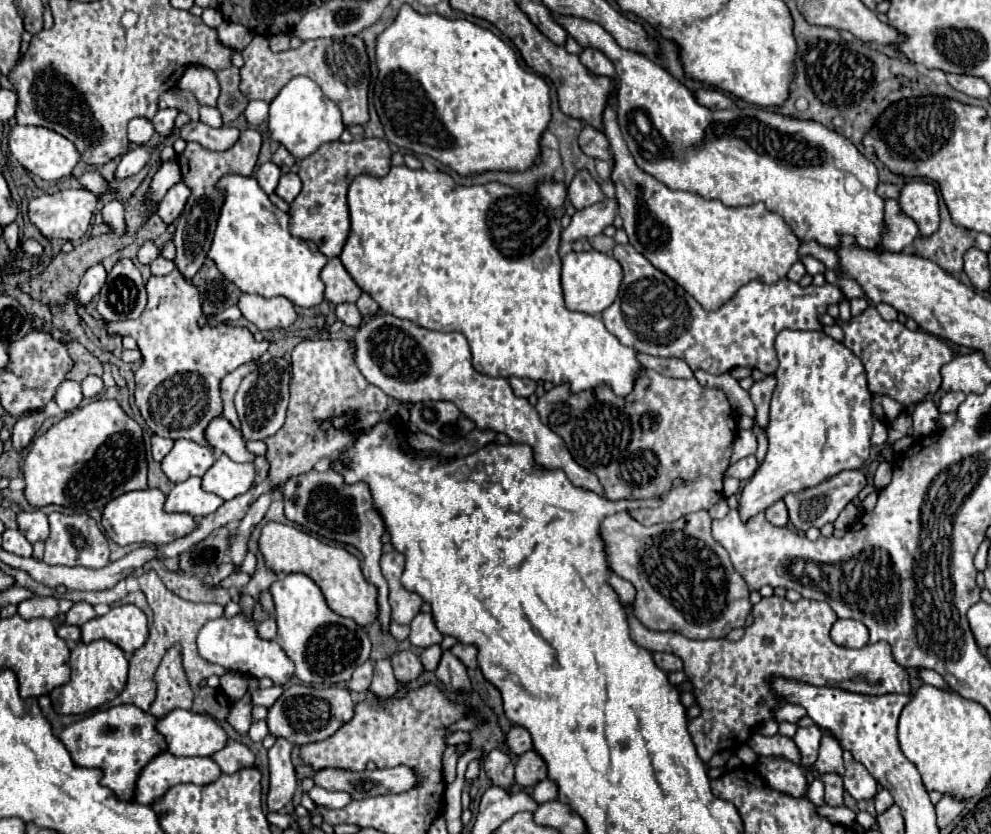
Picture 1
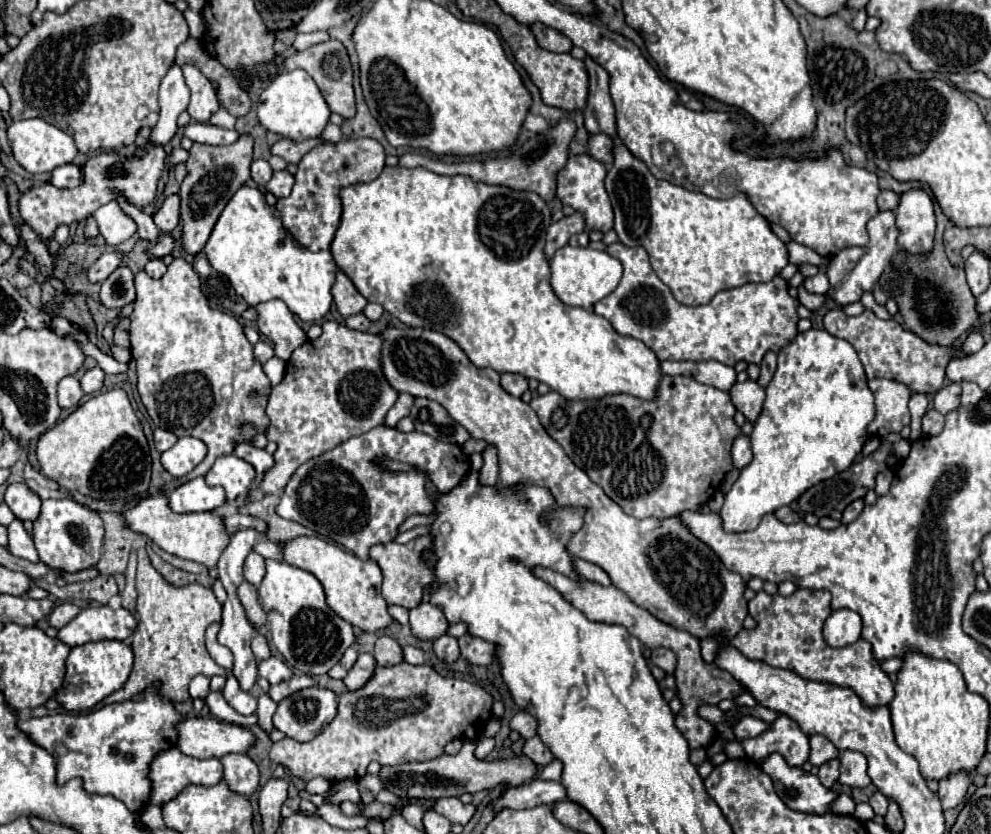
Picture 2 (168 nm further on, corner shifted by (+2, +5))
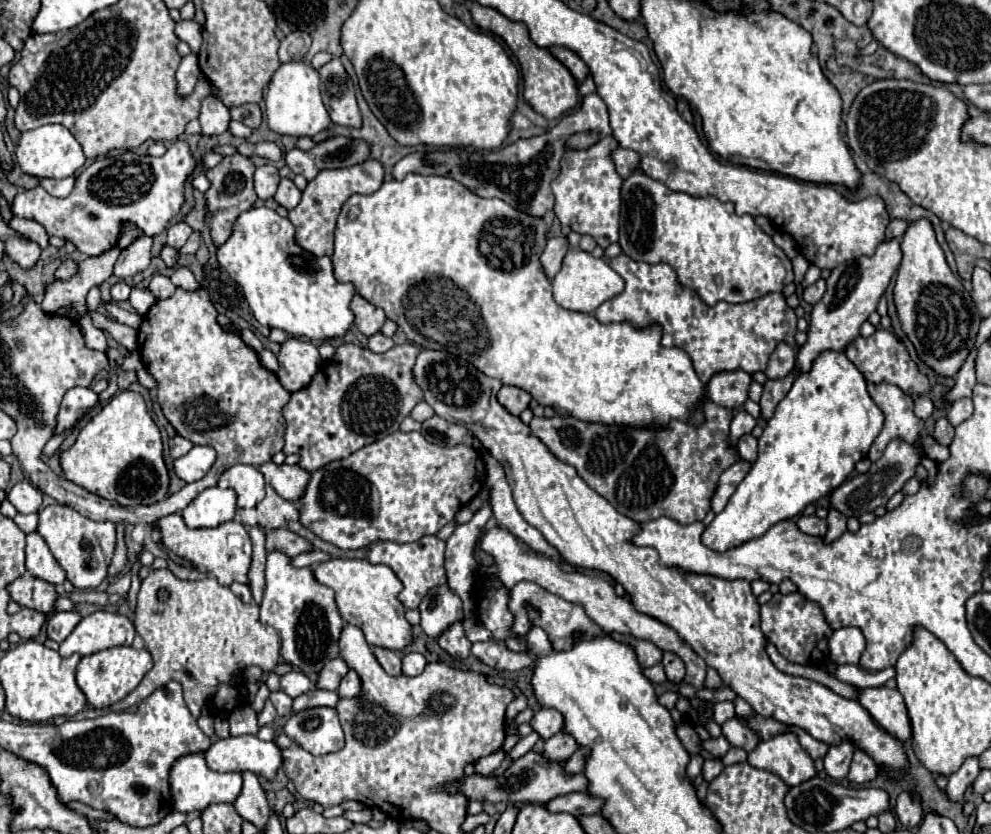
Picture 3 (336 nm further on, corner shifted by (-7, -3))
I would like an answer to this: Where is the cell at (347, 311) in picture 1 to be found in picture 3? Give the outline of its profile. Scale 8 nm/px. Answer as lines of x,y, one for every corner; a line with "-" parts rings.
379,332
379,334
375,334
375,336
369,338
369,346
367,346
367,348
369,348
371,352
387,352
387,350
391,350
393,346
395,346
395,342

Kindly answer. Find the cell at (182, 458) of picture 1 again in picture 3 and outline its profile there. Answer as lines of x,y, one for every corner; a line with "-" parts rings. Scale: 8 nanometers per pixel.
193,446
185,456
175,460
175,474
185,482
201,480
215,462
215,450
211,446

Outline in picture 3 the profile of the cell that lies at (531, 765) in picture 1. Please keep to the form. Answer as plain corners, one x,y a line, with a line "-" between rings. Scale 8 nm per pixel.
559,732
555,736
551,736
547,742
545,742
545,748
543,748
543,754
549,758
549,760
569,760
571,754
579,748
579,744
575,742
575,738
567,732

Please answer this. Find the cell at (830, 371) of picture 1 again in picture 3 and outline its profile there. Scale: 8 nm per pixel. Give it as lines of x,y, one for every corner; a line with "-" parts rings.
823,352
815,360
811,372
799,374
789,394
777,404
773,418
767,422
763,436
759,438
757,460
753,462
743,482
737,486
735,494
729,498
725,510
717,514
709,526
705,526
701,542
715,552
725,552
743,542
763,536
781,520
795,518
807,504
825,498
831,490
841,486
851,476
855,462
867,456
869,446
879,434
879,428
883,428
883,412
879,412
879,408
871,400
865,386
865,376
851,364
851,360
847,360
845,354

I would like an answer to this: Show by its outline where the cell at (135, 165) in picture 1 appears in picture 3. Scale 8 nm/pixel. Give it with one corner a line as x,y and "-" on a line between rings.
187,54
181,58
179,70
177,70
177,84
179,84
179,94
191,94
195,88
195,82
199,80
199,64
197,64
197,54

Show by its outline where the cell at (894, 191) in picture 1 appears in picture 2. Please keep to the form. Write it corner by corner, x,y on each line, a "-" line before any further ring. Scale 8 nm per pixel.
882,190
878,196
878,206
880,206
880,210
894,210
898,206
898,200
900,200
900,196
896,192

